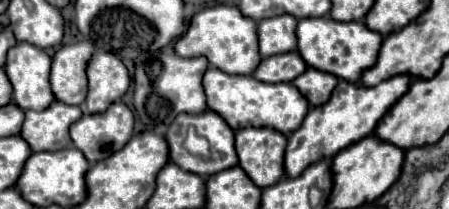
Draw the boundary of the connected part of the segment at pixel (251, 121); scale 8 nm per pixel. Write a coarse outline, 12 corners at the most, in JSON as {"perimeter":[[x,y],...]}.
{"perimeter":[[209,67],[207,105],[231,129],[293,133],[309,111],[293,83]]}

